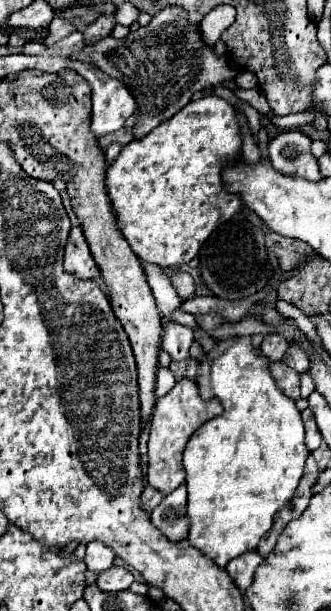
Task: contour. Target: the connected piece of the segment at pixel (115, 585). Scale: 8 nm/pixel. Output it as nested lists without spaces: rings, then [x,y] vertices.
[[[110,567],[102,571],[96,579],[96,585],[100,591],[126,591],[134,581],[134,575],[124,567]]]

